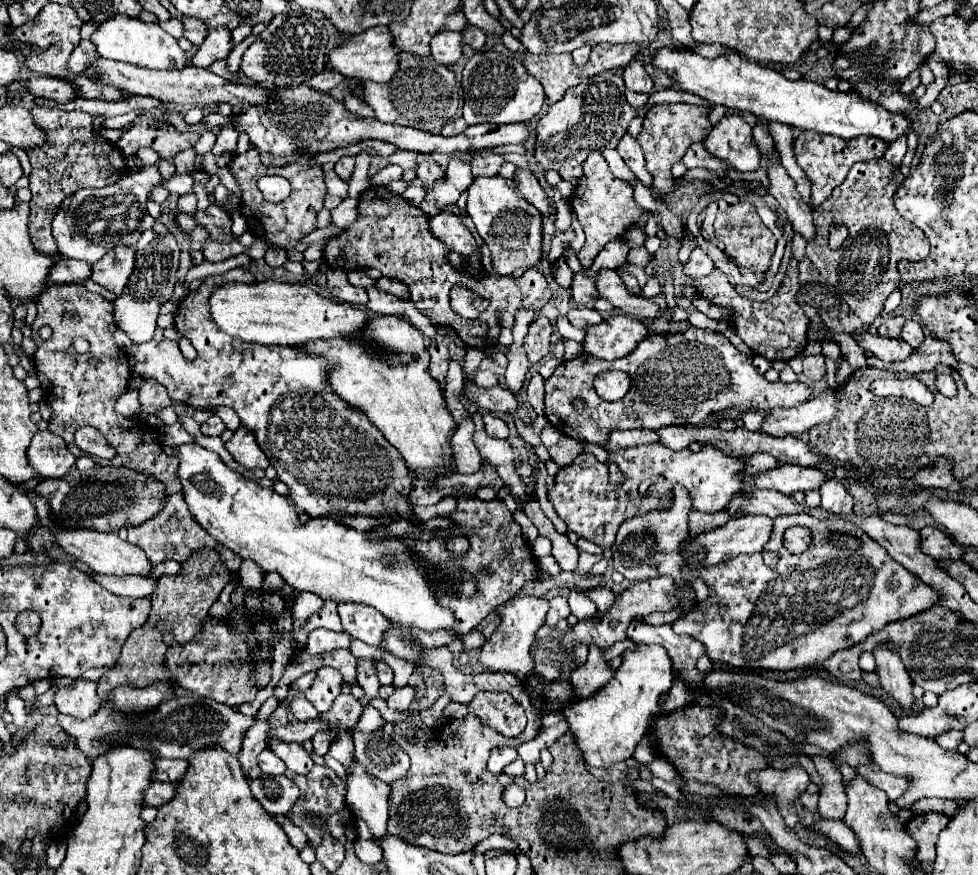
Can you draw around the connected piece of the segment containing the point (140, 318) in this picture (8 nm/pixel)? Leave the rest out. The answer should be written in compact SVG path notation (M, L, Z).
M157 222L153 228L145 230L137 242L137 258L133 274L129 276L129 284L125 290L115 298L115 324L121 328L133 344L143 344L153 338L157 316L161 304L165 304L175 288L177 282L177 268L179 268L179 244L175 236L165 228L165 224Z

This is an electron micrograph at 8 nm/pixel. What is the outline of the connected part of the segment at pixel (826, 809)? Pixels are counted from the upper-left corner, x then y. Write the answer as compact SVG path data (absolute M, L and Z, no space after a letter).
M813 756L813 764L821 776L819 814L829 820L843 820L847 810L847 794L843 788L841 772L825 756Z

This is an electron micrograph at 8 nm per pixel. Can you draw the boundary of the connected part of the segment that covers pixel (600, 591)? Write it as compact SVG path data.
M593 588L593 590L585 592L585 596L589 596L589 598L597 604L597 616L599 616L601 612L609 610L609 606L611 606L611 602L613 602L613 598L615 598L615 594L613 594L611 590L607 590L607 588Z

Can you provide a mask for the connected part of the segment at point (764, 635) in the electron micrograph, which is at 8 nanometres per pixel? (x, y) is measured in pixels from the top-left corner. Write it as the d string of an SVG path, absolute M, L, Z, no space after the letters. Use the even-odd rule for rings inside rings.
M795 514L787 518L781 516L781 520L775 520L773 524L773 532L769 542L765 544L765 550L771 550L779 556L775 568L769 568L763 562L763 554L741 554L725 564L703 568L701 578L709 588L707 600L697 602L689 614L681 616L671 624L677 634L687 634L699 640L705 646L705 654L711 658L711 662L721 662L733 668L761 670L805 668L827 660L837 650L859 644L869 634L881 630L889 622L911 618L913 614L925 612L939 602L939 594L935 592L935 588L917 580L917 576L897 564L885 552L885 548L873 544L869 536L857 532L853 524L845 524L843 520L813 520L805 514ZM791 524L803 524L813 532L813 540L803 554L791 554L781 544L783 532ZM831 534L851 534L861 540L861 548L849 550L833 546L829 544Z

